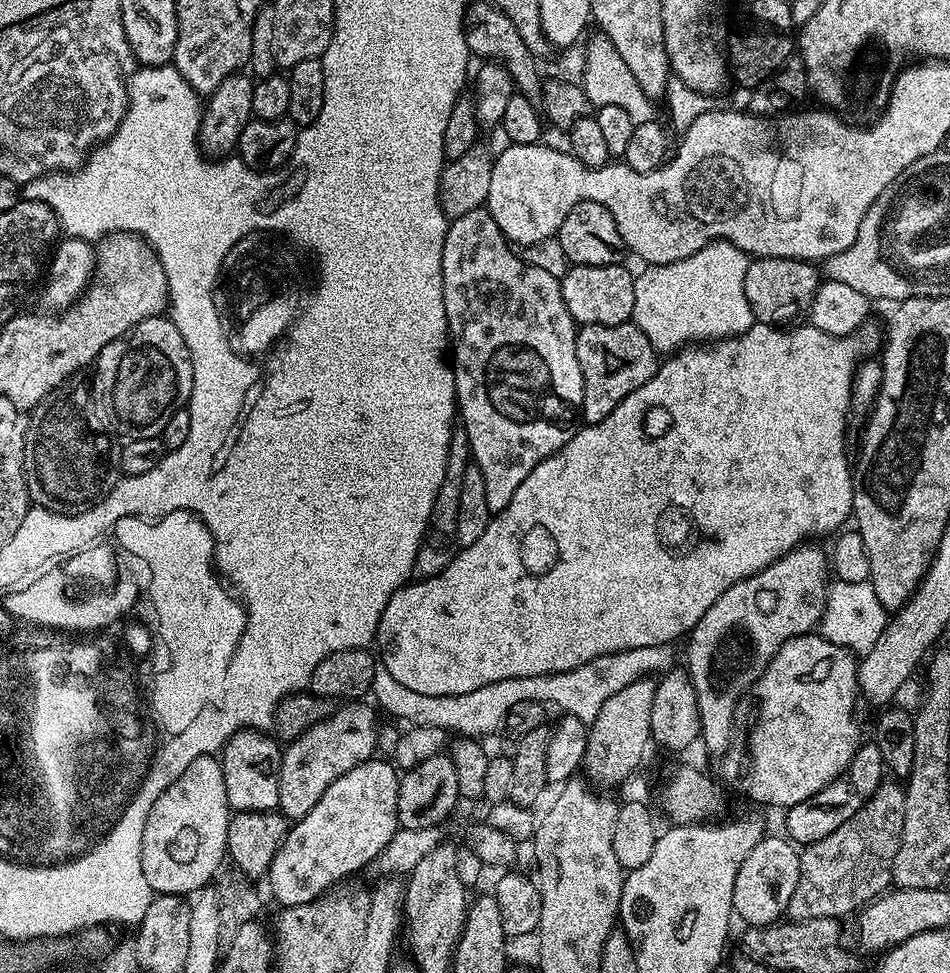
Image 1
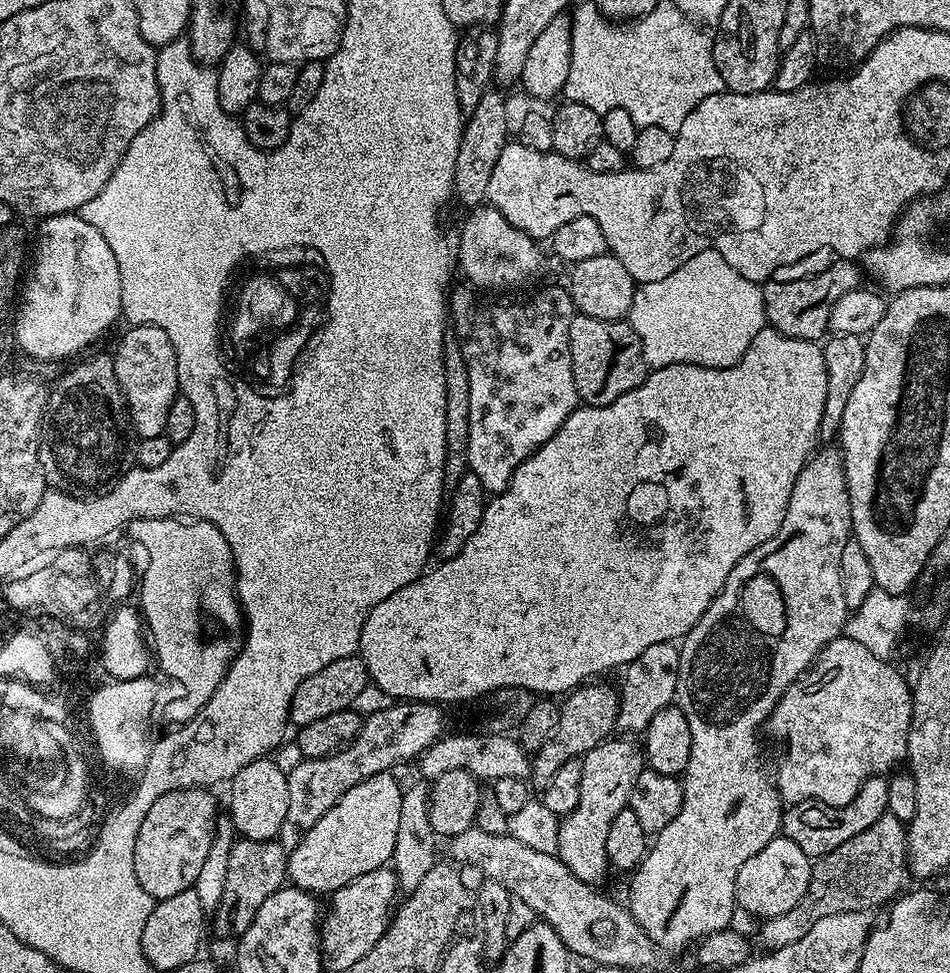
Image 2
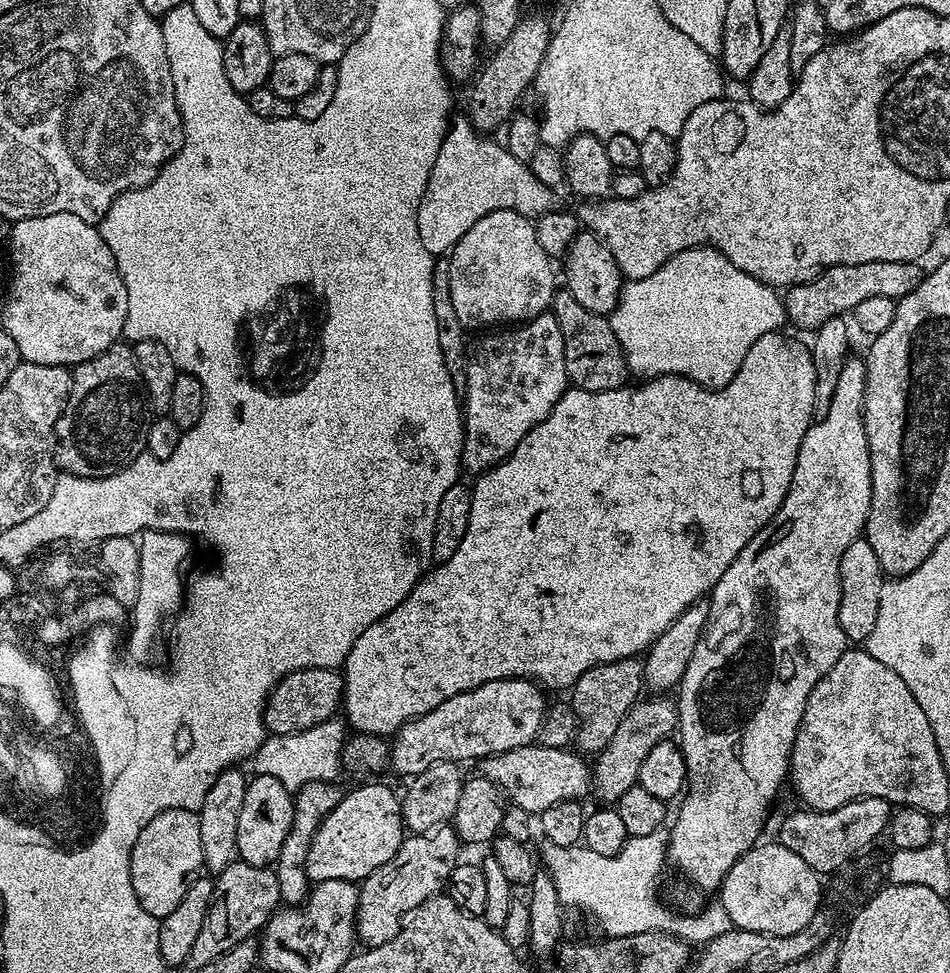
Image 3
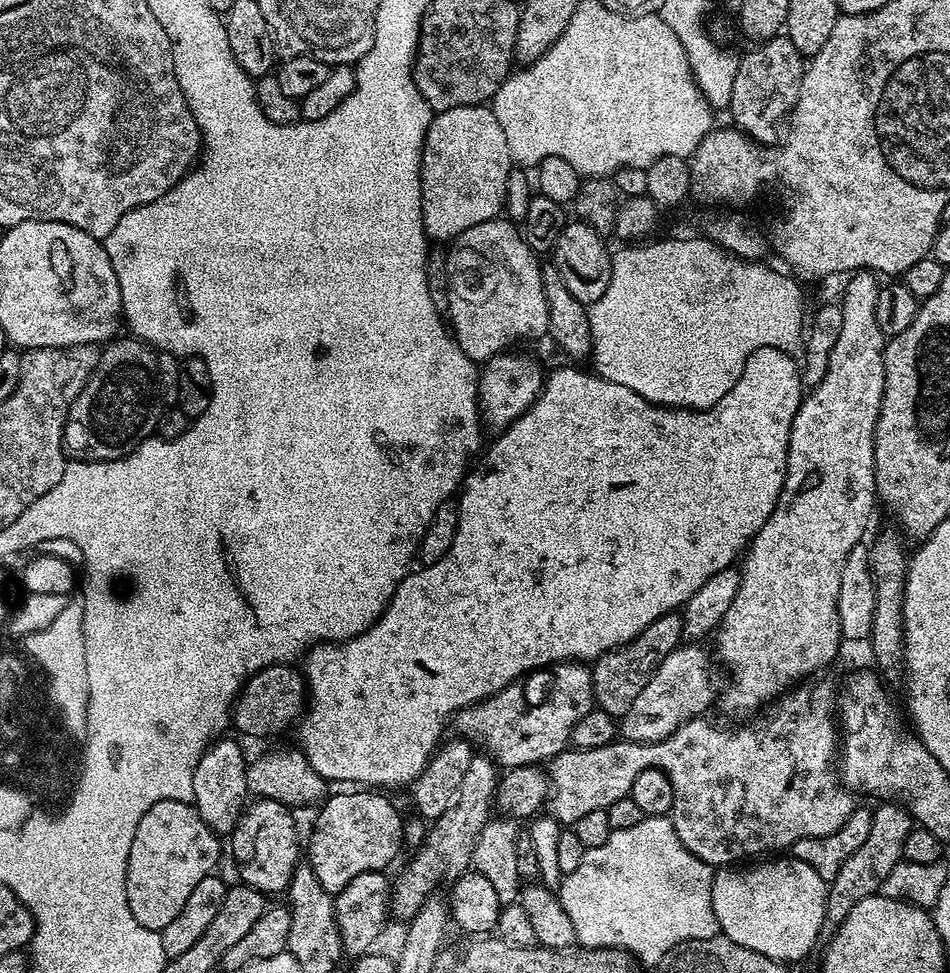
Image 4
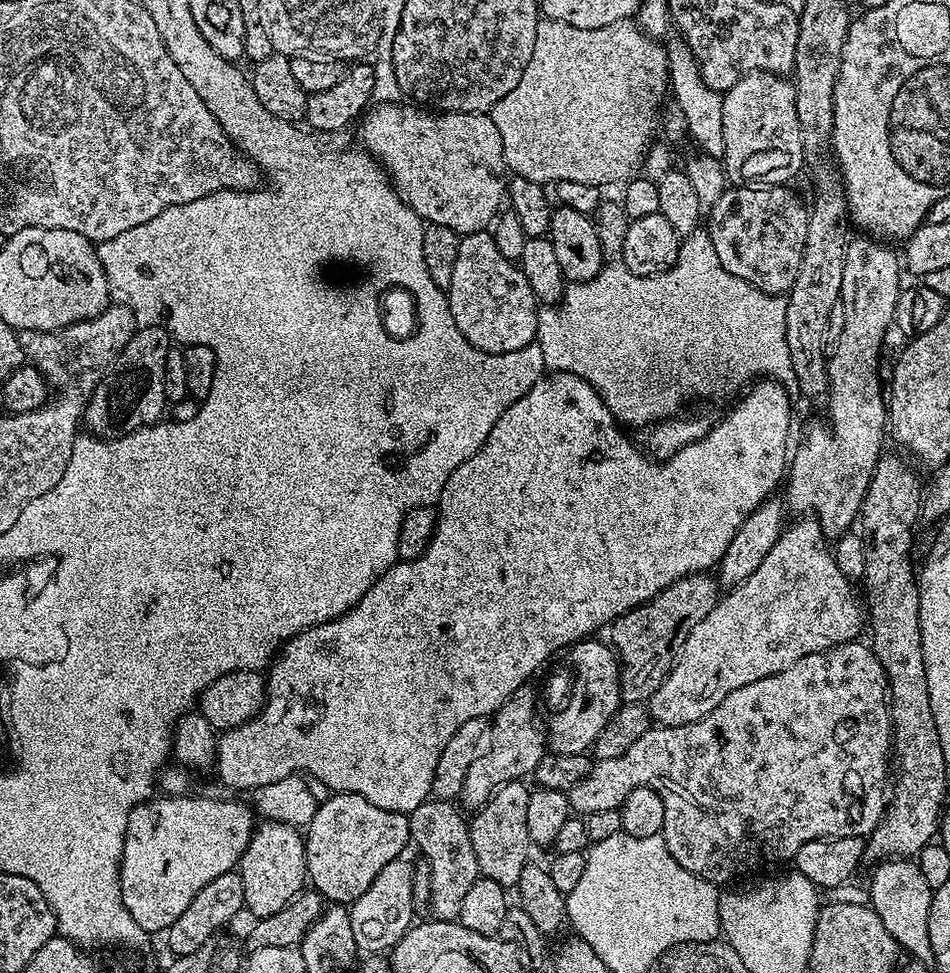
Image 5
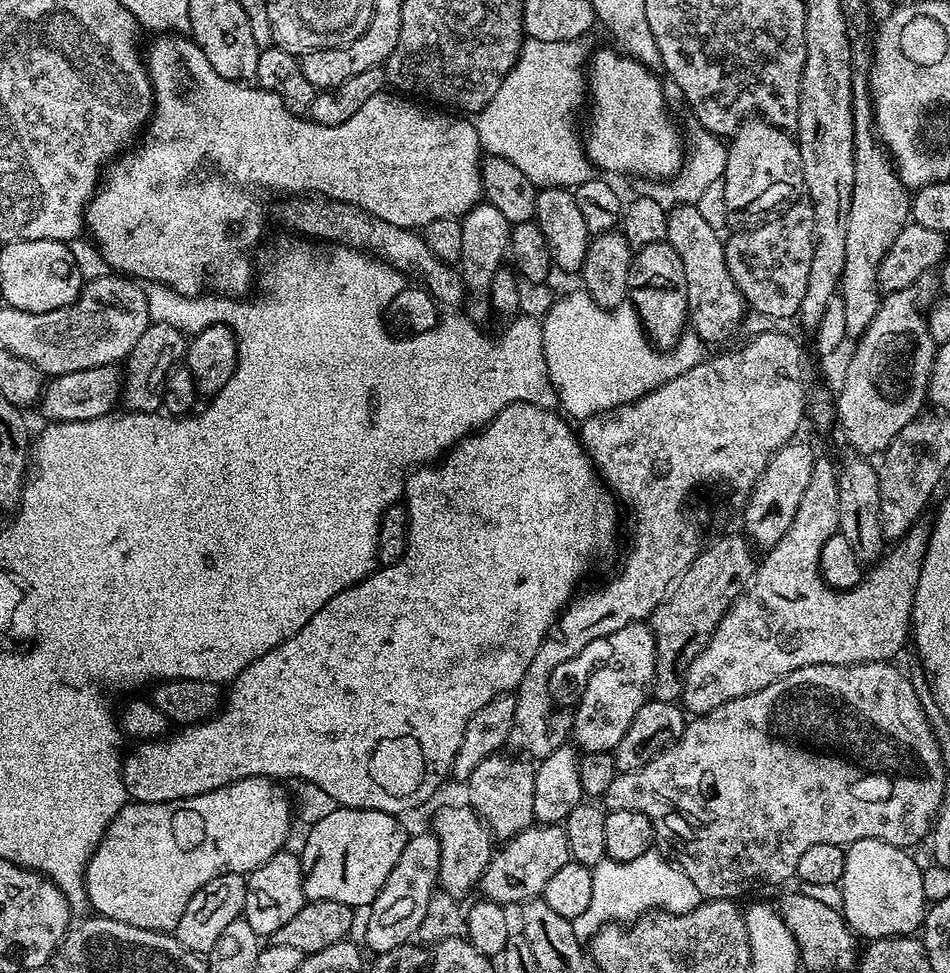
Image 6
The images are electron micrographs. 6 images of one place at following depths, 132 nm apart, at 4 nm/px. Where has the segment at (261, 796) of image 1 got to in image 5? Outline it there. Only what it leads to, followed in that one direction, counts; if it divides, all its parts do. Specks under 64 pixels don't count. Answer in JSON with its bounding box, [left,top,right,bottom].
[238,819,308,918]

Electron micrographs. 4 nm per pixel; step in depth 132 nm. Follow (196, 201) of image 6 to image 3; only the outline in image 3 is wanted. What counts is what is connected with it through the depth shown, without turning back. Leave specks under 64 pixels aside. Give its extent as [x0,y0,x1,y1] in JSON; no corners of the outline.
[418,119,553,258]

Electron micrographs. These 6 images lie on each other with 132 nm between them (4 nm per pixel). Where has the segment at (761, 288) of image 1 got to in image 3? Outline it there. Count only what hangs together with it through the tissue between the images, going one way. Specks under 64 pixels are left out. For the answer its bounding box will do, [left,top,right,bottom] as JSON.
[783,260,926,330]

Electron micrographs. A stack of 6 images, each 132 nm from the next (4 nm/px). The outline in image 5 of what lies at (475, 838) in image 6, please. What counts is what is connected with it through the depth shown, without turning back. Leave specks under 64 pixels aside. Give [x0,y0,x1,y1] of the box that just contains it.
[407,798,481,921]

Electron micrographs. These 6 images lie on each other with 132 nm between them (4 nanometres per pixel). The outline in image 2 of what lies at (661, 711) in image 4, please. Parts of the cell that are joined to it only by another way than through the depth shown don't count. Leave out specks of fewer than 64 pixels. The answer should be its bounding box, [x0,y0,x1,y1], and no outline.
[555,738,646,886]

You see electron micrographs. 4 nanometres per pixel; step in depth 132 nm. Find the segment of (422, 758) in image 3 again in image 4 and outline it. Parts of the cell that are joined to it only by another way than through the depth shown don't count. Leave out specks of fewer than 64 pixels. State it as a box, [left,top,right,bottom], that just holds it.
[454,663,593,769]

